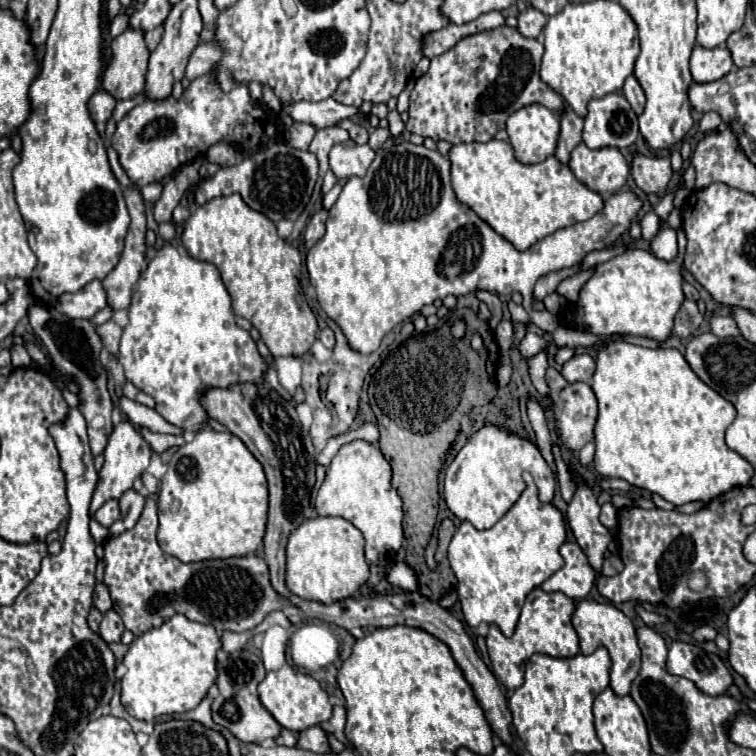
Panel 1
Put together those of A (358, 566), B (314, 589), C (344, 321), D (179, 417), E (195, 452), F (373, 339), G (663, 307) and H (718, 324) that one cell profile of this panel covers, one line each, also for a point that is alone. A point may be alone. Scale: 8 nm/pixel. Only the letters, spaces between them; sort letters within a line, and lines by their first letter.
A B
C F
D
E
G
H

